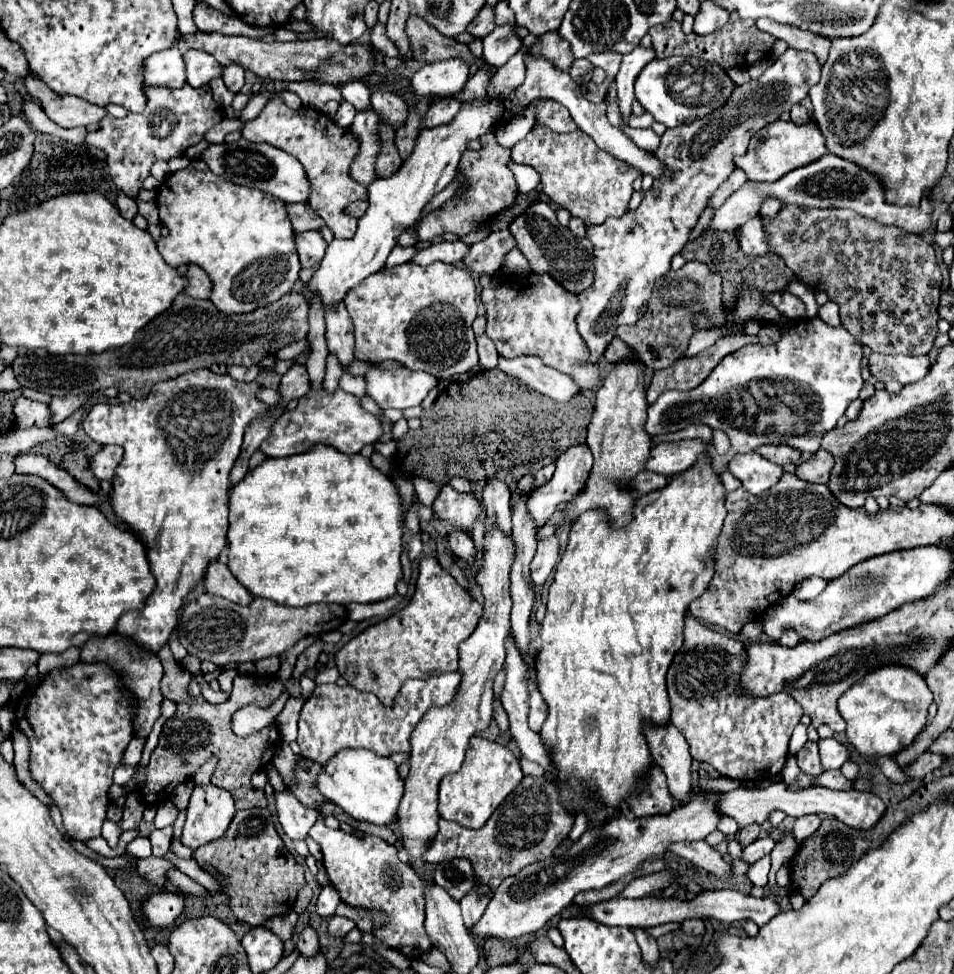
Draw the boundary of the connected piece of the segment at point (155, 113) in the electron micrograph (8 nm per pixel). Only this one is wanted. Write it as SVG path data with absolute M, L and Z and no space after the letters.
M145 87L145 95L147 107L143 113L129 113L125 119L107 115L101 121L101 129L87 133L85 139L89 145L105 151L109 175L113 177L117 189L133 199L137 199L137 193L143 181L149 177L149 169L155 161L167 161L171 157L183 155L187 147L197 145L203 135L223 117L223 111L213 101L209 87Z

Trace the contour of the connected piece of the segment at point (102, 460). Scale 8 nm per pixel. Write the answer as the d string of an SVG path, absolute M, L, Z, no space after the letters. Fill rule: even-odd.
M105 445L99 453L91 457L91 469L97 479L113 481L115 469L123 461L123 449L119 445Z

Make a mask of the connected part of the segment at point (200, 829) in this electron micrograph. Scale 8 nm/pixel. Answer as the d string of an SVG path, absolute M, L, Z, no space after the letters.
M211 783L197 785L187 807L181 843L195 851L209 841L219 839L227 831L235 813L237 809L229 791Z

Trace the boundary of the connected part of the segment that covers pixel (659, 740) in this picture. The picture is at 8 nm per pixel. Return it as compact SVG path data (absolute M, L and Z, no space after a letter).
M649 725L645 727L645 737L655 765L659 765L667 775L667 785L673 799L681 805L689 803L693 793L693 783L691 783L693 759L681 731L677 731L677 727L673 725L665 727Z

